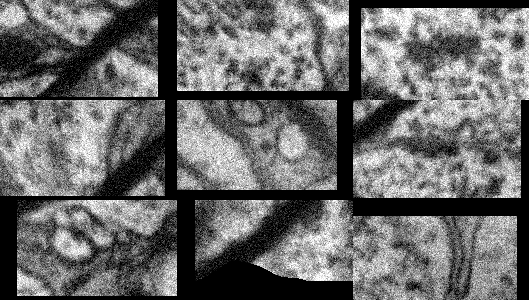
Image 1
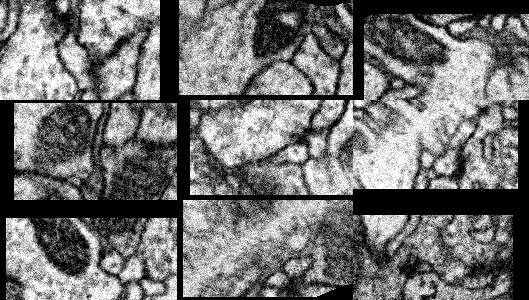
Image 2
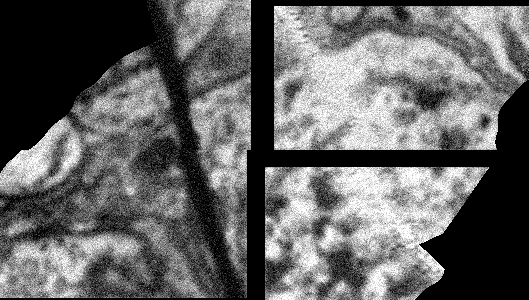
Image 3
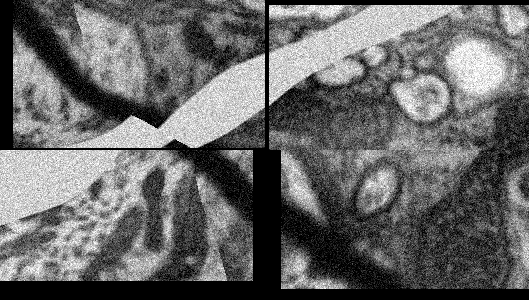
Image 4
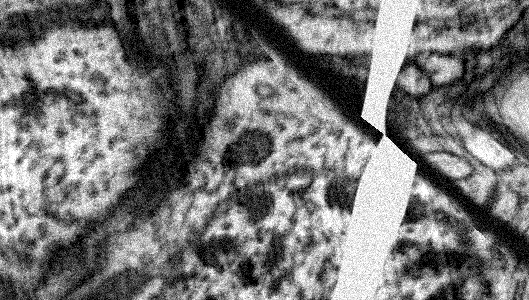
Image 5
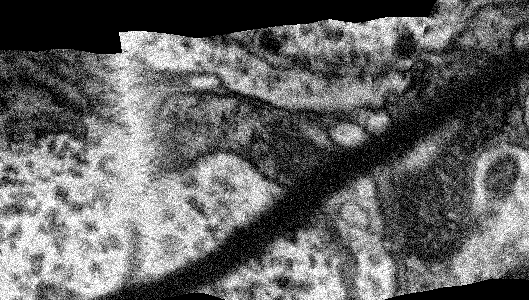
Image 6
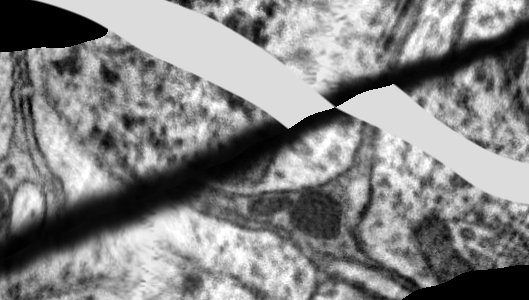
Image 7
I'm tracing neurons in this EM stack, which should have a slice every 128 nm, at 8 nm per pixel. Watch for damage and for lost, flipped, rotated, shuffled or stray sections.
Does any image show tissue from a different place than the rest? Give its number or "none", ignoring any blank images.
2

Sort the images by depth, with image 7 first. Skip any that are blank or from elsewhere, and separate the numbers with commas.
7, 1, 3, 5, 6, 4

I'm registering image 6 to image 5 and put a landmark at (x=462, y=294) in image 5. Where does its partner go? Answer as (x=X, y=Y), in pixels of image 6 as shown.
(x=355, y=266)

